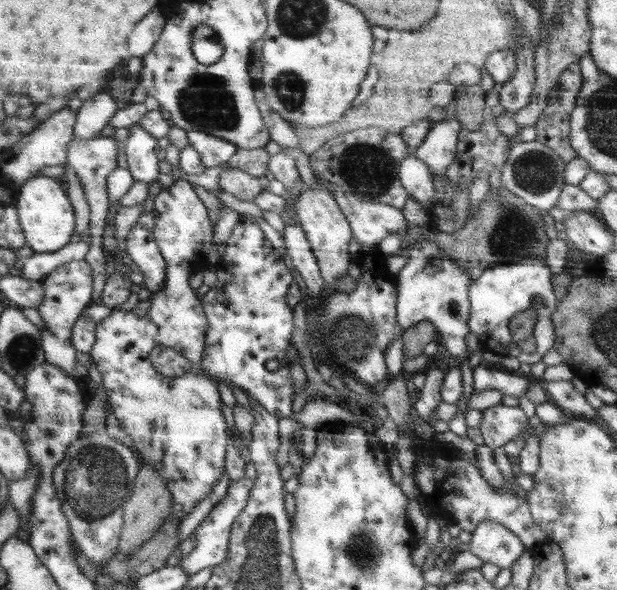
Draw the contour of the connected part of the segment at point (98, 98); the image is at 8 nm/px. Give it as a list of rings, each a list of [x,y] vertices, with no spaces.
[[[96,92],[76,112],[77,123],[74,136],[79,139],[100,137],[100,133],[108,126],[109,120],[119,109],[121,104],[113,100],[112,96],[103,92]]]

